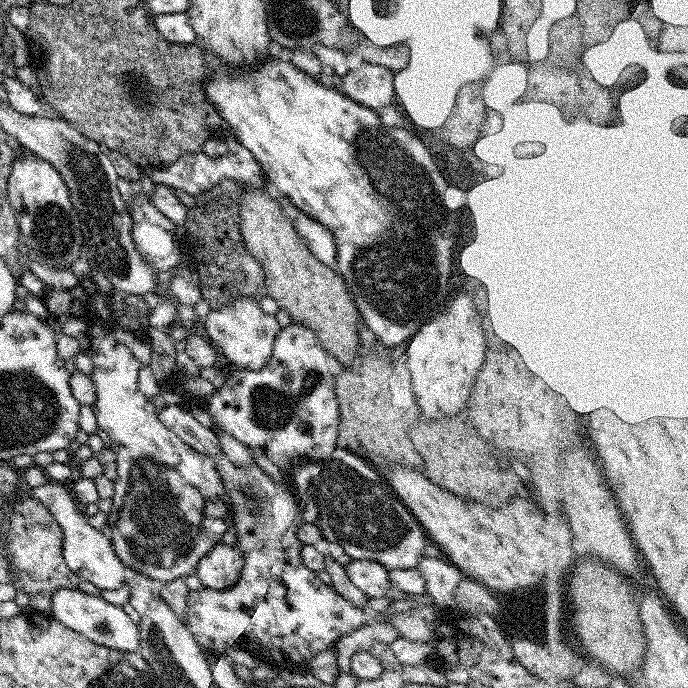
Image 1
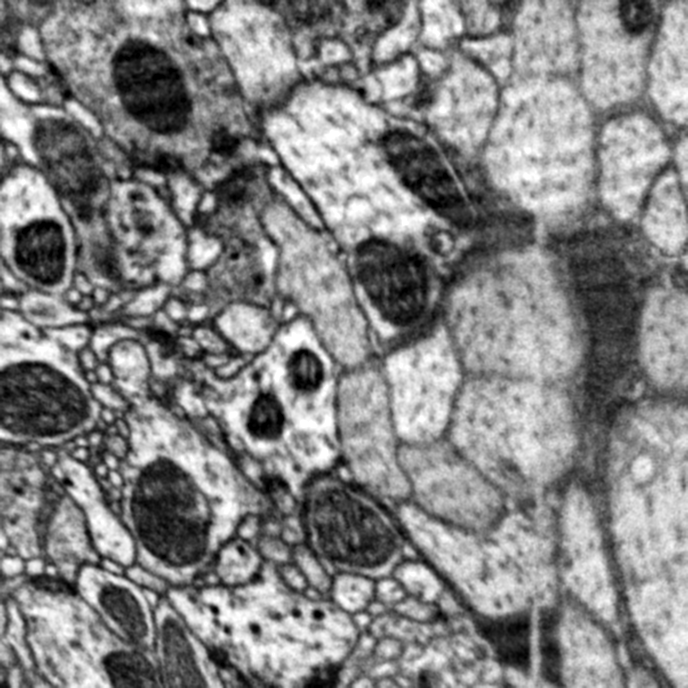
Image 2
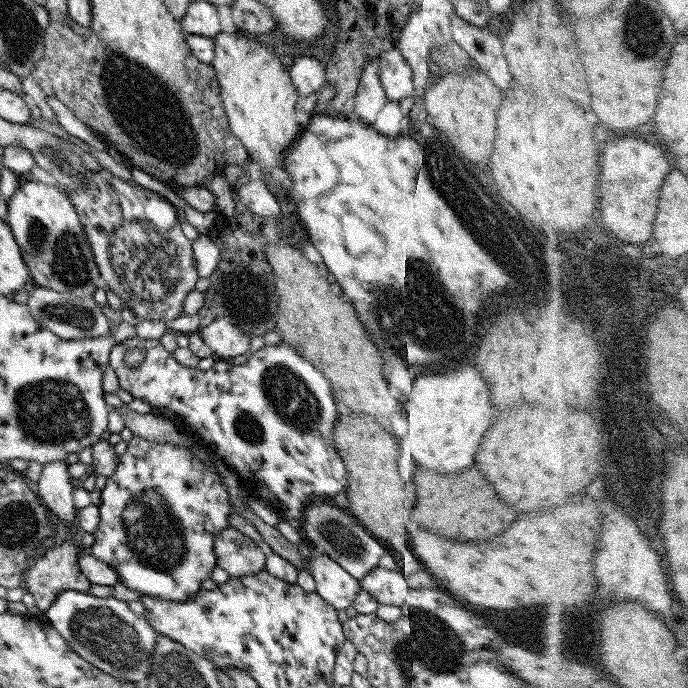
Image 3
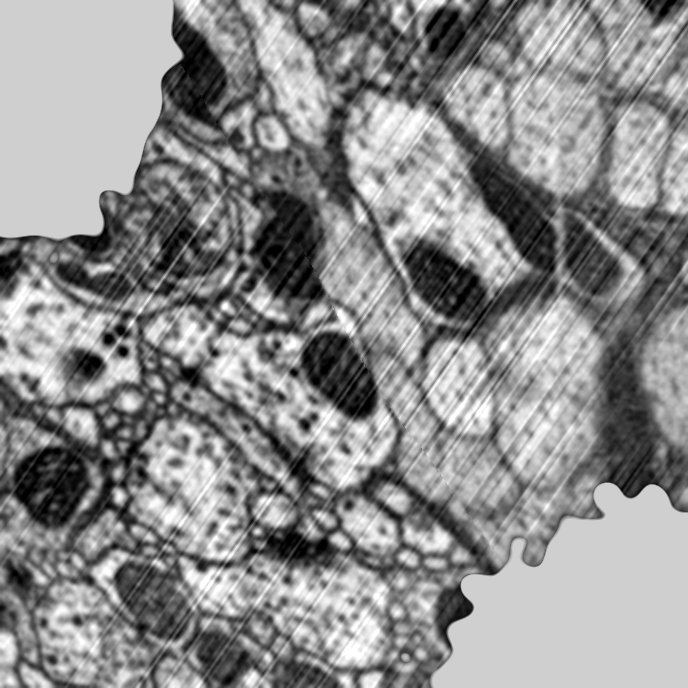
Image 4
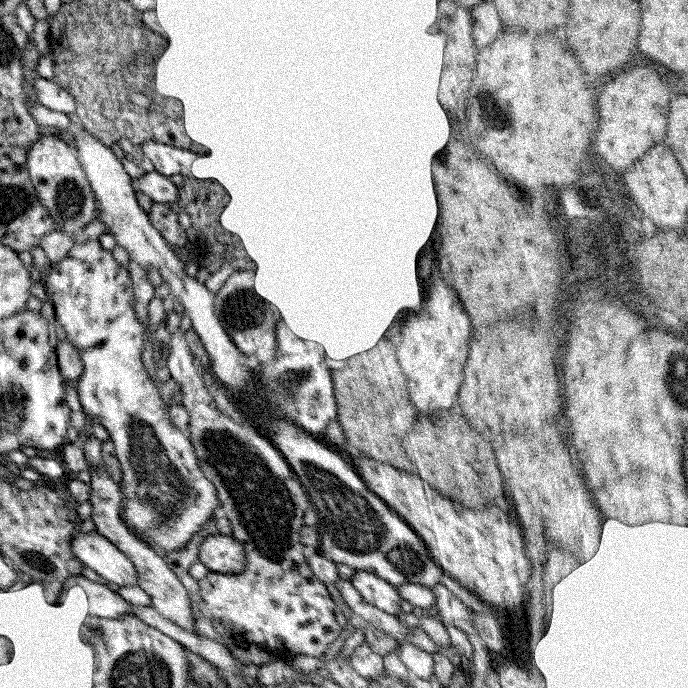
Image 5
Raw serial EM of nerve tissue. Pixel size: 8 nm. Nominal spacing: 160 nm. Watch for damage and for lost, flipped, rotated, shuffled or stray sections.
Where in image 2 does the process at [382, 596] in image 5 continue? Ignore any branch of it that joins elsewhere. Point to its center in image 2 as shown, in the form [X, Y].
[354, 593]

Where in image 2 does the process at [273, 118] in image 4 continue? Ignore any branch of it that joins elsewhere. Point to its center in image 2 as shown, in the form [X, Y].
[283, 185]

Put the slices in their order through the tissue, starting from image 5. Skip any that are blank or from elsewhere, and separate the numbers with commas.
5, 1, 2, 3, 4

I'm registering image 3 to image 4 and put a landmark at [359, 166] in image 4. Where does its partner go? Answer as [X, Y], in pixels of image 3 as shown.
[336, 232]

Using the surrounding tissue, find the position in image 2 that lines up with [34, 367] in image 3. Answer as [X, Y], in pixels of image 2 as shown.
[18, 360]

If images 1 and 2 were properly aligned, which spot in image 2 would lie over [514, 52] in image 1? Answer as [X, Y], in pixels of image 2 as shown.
[522, 41]

